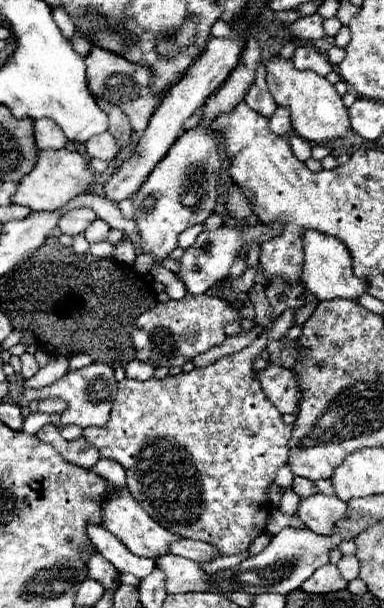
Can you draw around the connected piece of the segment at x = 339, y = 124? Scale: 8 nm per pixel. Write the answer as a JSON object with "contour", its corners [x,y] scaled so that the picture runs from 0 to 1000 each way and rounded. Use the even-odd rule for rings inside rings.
{"contour":[[[703,94],[693,100],[693,117],[698,117],[698,143],[703,153],[719,166],[719,173],[745,176],[755,183],[755,199],[760,212],[797,232],[813,235],[839,235],[854,229],[896,225],[911,212],[911,196],[906,196],[906,179],[896,176],[885,156],[875,153],[870,140],[854,137],[844,127],[813,120],[813,117],[776,117],[755,97],[734,94]]]}

